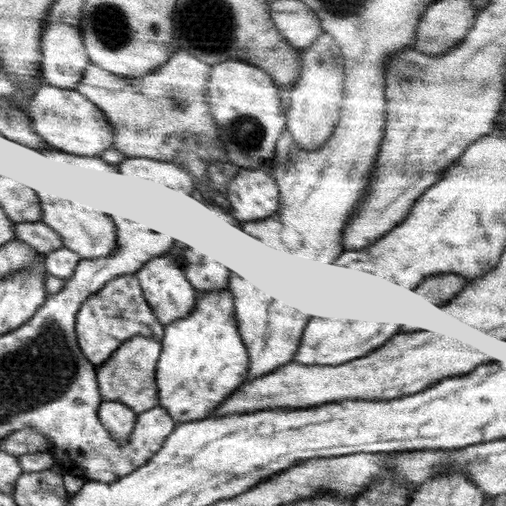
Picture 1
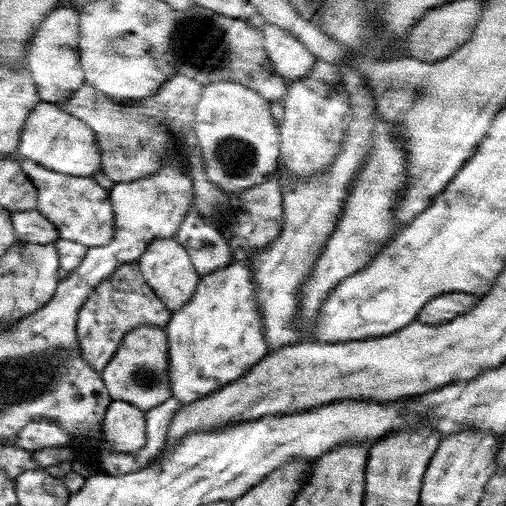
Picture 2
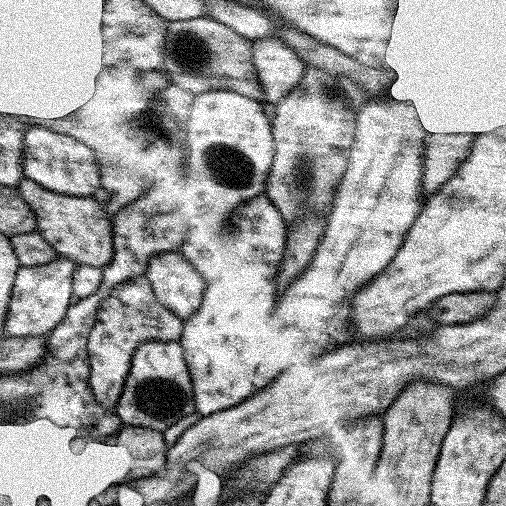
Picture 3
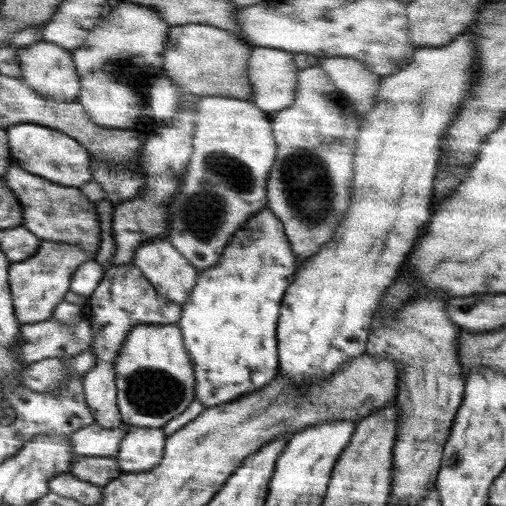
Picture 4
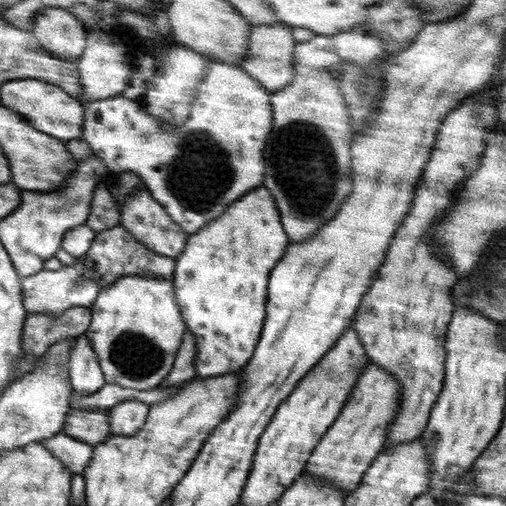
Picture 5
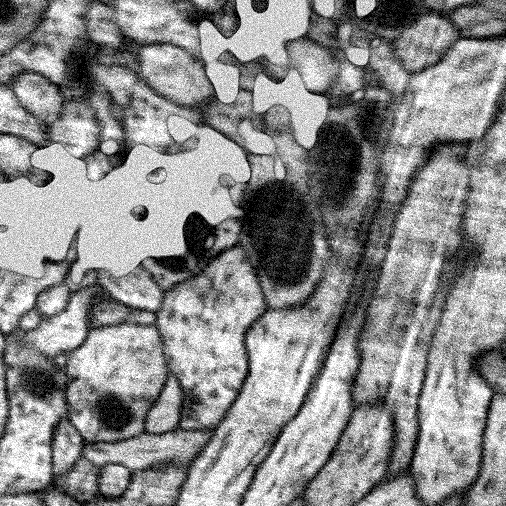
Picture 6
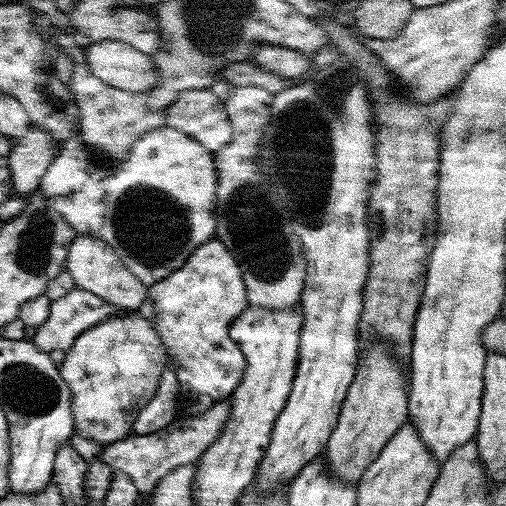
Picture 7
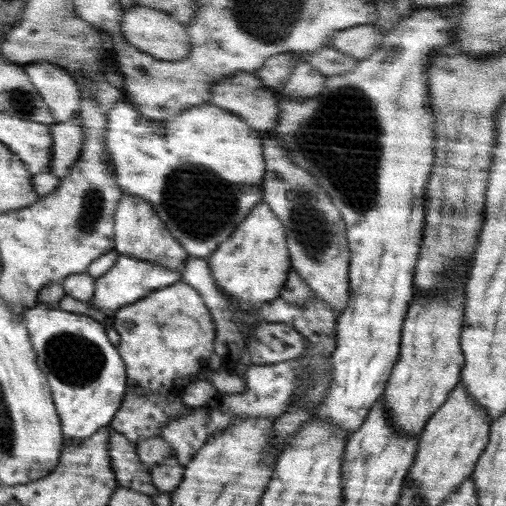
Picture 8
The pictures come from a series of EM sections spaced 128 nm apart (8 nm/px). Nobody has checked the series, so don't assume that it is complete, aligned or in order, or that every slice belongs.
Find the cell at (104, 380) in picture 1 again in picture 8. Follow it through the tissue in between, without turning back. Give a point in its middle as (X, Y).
(170, 335)

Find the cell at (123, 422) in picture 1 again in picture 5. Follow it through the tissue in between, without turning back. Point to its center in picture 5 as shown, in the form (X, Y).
(130, 418)

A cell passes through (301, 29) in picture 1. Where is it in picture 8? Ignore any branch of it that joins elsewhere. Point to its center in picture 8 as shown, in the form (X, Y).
(246, 95)

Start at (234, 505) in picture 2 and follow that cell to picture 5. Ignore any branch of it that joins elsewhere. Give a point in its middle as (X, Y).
(302, 421)

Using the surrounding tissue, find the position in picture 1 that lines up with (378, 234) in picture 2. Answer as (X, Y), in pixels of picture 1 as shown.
(380, 216)

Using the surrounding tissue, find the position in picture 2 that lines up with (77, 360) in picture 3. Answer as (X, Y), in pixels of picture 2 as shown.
(65, 336)

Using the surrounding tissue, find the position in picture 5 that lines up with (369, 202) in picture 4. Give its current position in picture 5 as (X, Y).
(366, 181)

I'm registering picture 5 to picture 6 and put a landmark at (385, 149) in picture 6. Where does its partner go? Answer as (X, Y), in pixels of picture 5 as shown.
(407, 91)

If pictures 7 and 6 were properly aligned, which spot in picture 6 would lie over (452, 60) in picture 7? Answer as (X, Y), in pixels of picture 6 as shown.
(489, 90)

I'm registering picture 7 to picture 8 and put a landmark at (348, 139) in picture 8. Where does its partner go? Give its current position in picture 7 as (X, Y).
(298, 160)

